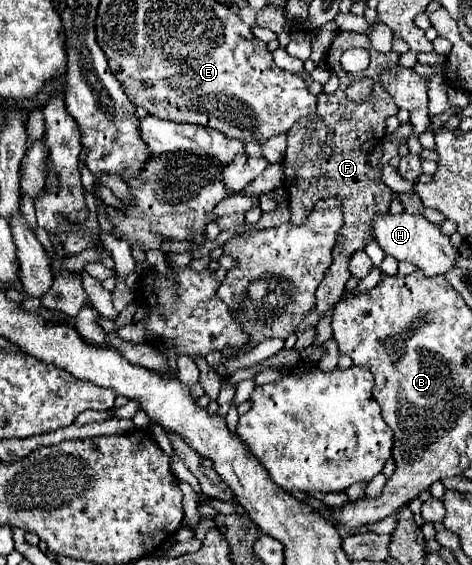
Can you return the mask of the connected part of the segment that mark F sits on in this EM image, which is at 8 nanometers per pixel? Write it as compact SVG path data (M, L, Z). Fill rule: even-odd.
M338 32L336 38L332 40L326 62L328 68L336 72L340 80L338 94L318 96L316 118L300 118L300 122L292 126L292 130L288 132L288 152L282 160L282 168L286 176L284 188L288 192L292 224L302 224L302 220L306 220L308 214L312 214L312 210L316 208L316 202L324 198L338 198L342 206L344 226L340 228L340 234L336 238L334 262L316 290L316 312L320 318L342 298L346 282L350 278L350 270L348 270L350 256L358 250L364 250L364 246L372 240L372 220L376 214L388 212L390 196L392 196L392 190L382 180L382 170L370 164L370 154L382 142L386 134L386 118L396 114L398 106L388 98L388 94L384 94L384 86L380 84L374 84L370 102L354 104L346 100L344 90L350 82L354 82L354 76L340 66L340 56L352 46L370 48L368 36L356 32L350 34Z

